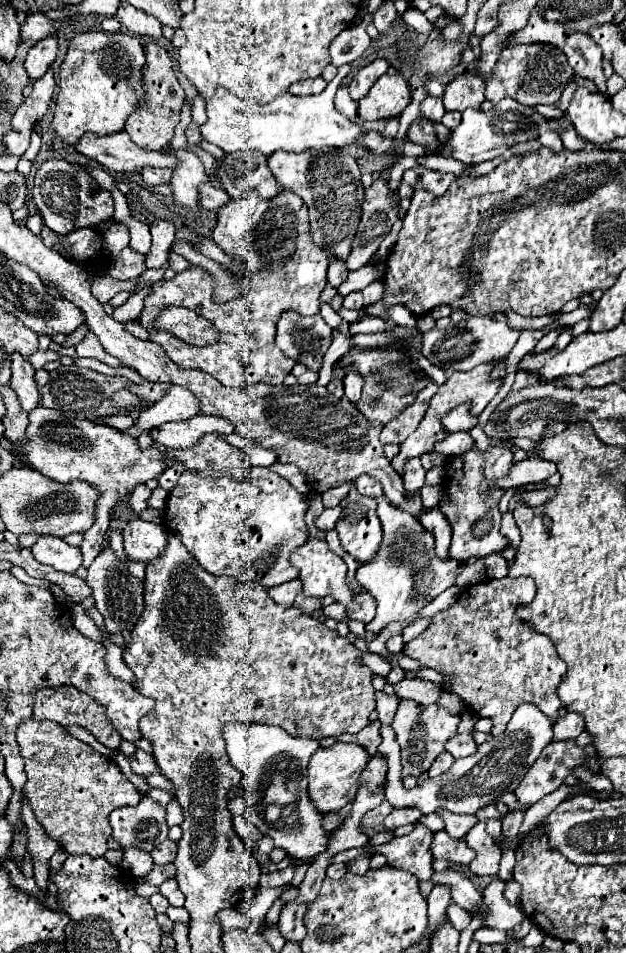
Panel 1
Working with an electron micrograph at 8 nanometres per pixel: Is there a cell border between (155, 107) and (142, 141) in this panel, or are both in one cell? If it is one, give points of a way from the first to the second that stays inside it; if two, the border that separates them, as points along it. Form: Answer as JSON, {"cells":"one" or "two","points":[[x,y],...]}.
{"cells":"one","points":[[157,126]]}

